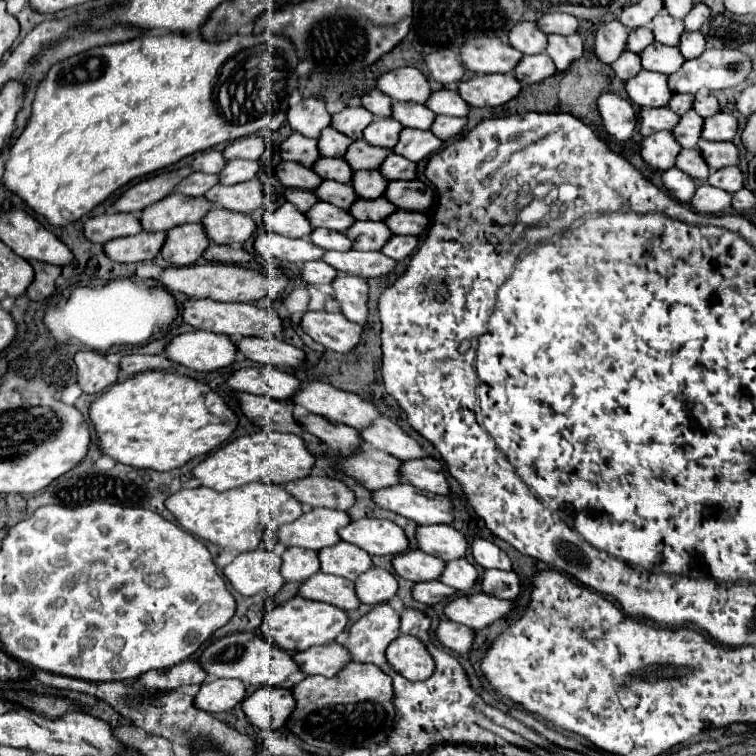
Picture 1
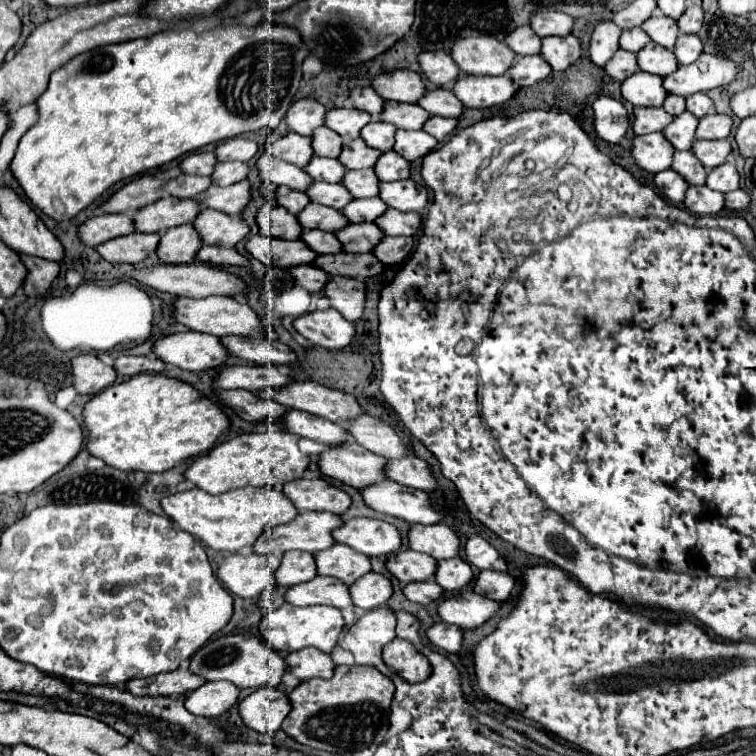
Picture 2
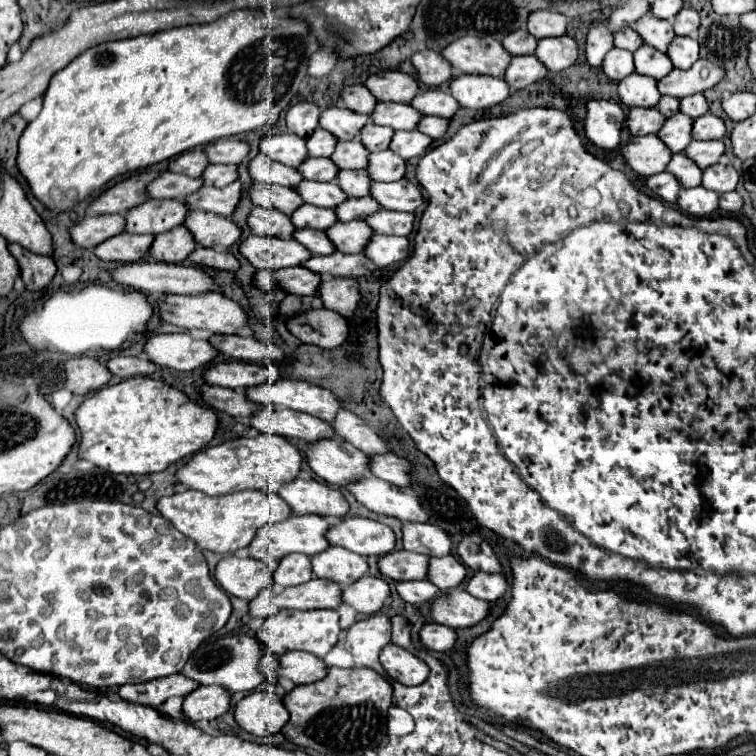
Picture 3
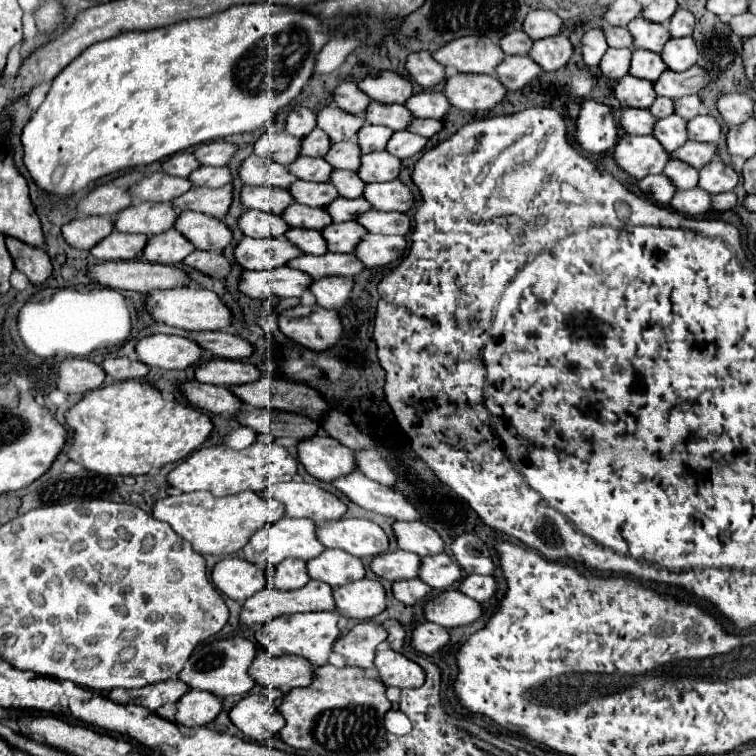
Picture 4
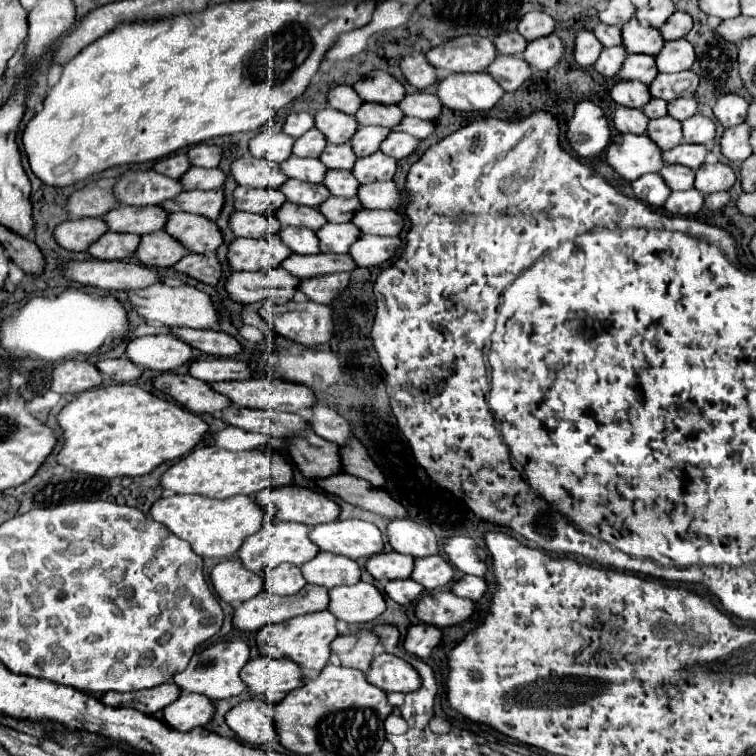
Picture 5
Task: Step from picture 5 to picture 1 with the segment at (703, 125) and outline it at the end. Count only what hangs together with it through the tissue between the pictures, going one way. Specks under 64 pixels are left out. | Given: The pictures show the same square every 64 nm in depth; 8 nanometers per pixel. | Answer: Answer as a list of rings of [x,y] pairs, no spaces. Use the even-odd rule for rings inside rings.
[[[718,112],[714,116],[704,118],[700,138],[722,142],[722,140],[732,140],[736,136],[736,132],[738,132],[738,120],[732,114]]]

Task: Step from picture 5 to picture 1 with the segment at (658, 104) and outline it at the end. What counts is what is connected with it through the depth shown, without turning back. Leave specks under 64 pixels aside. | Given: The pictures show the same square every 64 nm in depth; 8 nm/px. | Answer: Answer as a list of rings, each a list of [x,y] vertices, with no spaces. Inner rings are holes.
[[[674,94],[670,98],[670,102],[668,102],[668,108],[672,112],[676,112],[678,116],[682,116],[684,112],[688,112],[692,108],[692,96],[688,96],[688,94]]]

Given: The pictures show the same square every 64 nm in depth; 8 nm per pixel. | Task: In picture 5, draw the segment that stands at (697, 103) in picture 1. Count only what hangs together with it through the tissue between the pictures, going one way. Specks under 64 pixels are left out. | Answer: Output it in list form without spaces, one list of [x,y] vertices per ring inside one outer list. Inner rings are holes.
[[[684,96],[684,98],[676,98],[668,102],[668,116],[676,118],[676,120],[686,120],[690,116],[696,114],[696,100],[692,96]]]

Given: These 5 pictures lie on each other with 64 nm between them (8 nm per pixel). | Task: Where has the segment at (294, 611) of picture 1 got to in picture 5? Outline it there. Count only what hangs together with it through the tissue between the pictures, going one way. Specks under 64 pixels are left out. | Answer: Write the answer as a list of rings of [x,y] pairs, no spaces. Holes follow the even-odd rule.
[[[324,610],[324,612],[314,612],[314,614],[304,614],[304,616],[290,618],[284,624],[264,626],[258,632],[256,642],[258,642],[258,648],[260,648],[262,656],[274,658],[274,660],[288,658],[288,660],[296,662],[300,668],[320,672],[328,664],[328,658],[330,658],[330,648],[328,646],[336,636],[338,636],[336,618],[328,610]]]

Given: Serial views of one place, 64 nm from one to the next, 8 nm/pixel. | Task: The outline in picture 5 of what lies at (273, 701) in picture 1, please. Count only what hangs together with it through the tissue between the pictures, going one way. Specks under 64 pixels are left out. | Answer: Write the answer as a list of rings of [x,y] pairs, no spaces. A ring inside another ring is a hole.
[[[250,698],[234,706],[226,714],[226,724],[238,740],[250,746],[262,746],[276,738],[274,708],[262,698]]]

